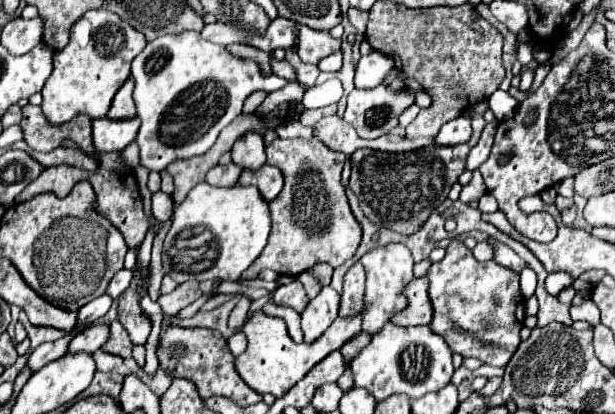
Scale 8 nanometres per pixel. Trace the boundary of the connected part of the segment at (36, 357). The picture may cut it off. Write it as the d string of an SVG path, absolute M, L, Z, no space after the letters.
M73 332L73 334L67 334L65 338L59 338L59 340L55 340L55 342L45 342L45 344L41 344L41 346L35 348L33 354L29 356L27 366L29 366L33 372L37 372L39 368L43 368L45 364L49 364L51 360L57 360L57 358L65 356L67 350L69 350L69 340L73 340L73 336L75 336L75 332Z

